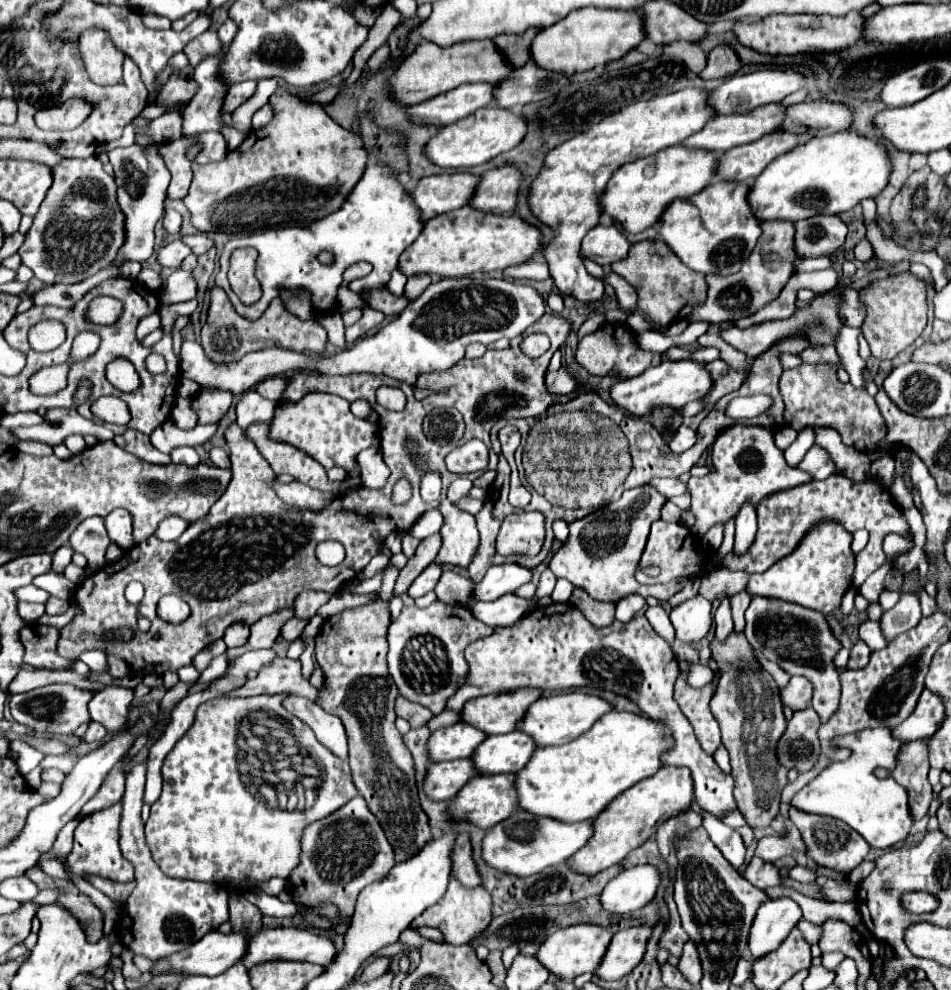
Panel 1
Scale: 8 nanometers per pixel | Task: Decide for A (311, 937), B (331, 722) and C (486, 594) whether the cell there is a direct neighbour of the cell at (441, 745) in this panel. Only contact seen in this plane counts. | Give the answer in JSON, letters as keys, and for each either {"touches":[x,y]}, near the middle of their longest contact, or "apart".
{"A":"apart","B":"apart","C":"apart"}

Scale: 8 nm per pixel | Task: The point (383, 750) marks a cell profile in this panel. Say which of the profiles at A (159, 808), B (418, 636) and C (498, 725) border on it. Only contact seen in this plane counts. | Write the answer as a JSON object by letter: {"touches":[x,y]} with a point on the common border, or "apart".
{"A":{"touches":[352,778]},"B":{"touches":[387,660]},"C":"apart"}

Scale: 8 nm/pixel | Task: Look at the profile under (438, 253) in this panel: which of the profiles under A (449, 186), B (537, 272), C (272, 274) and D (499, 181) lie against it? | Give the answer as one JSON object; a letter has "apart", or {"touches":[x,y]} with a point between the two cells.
{"A":{"touches":[444,212]},"B":{"touches":[524,262]},"C":{"touches":[410,244]},"D":{"touches":[489,211]}}

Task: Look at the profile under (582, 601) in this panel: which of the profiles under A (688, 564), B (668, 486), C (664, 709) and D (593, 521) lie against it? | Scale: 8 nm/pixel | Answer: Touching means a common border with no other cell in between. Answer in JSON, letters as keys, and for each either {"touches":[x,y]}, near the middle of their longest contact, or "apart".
{"A":"apart","B":"apart","C":{"touches":[589,619]},"D":{"touches":[593,597]}}

